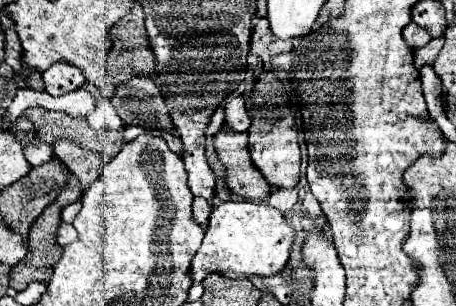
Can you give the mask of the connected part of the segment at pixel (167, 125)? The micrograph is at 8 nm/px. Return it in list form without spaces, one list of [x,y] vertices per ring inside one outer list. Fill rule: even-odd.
[[[131,77],[115,89],[111,99],[125,125],[177,133],[161,89],[151,77]]]

